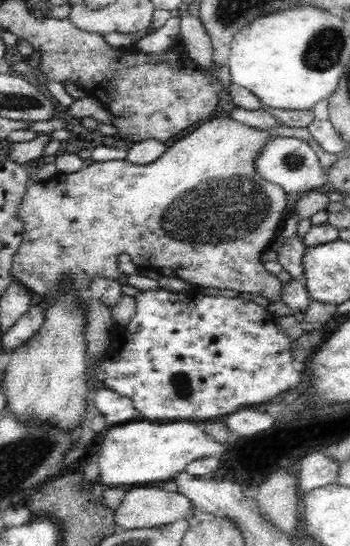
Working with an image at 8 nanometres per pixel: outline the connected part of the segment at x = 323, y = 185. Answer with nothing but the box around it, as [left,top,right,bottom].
[254,136,329,199]

